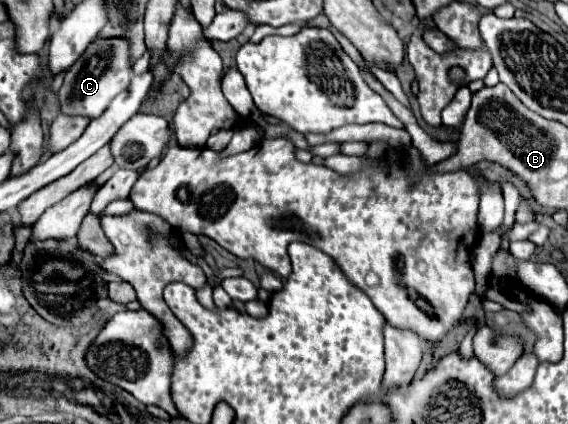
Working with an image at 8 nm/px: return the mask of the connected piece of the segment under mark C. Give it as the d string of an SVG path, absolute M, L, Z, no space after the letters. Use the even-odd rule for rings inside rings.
M95 38L81 54L81 58L65 74L63 86L59 90L61 112L97 118L103 114L103 110L117 94L127 90L131 78L131 44L127 42L127 38Z

